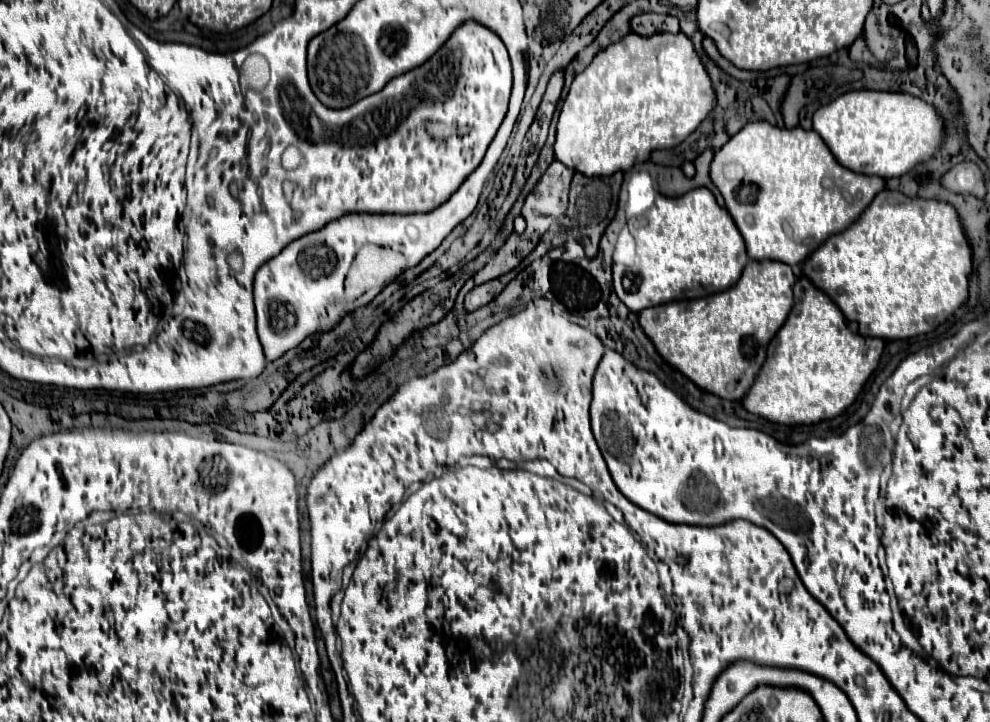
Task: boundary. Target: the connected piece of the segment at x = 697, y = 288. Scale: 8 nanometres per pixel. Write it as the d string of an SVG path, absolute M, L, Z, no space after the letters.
M693 188L675 198L659 194L655 204L643 214L643 220L631 224L629 230L637 242L637 260L631 268L637 276L637 284L629 284L627 288L617 284L615 292L631 312L727 290L739 280L749 260L743 236L733 218L717 204L707 188Z

